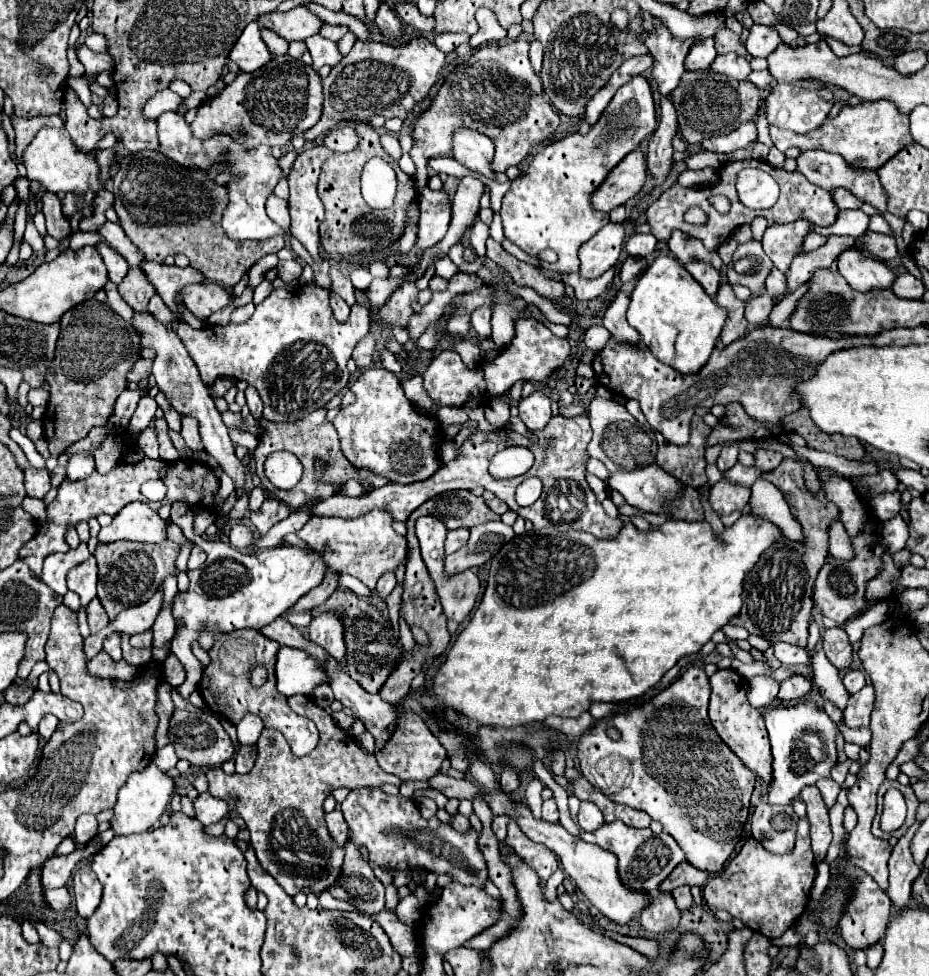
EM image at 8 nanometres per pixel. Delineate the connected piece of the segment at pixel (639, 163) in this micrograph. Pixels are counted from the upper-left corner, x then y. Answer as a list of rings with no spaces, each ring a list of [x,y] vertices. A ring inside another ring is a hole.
[[[637,148],[635,152],[631,152],[631,156],[623,158],[617,164],[617,168],[609,172],[603,186],[599,186],[599,190],[591,196],[591,206],[595,210],[611,212],[613,208],[635,198],[645,186],[647,180],[645,168],[647,168],[645,154]]]

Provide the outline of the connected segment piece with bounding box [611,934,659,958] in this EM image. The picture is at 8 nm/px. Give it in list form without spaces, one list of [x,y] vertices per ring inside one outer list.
[[[611,934],[613,940],[637,950],[639,954],[647,956],[647,958],[657,958],[659,956],[659,948],[655,940],[647,940],[647,938],[629,938],[629,936],[621,936],[621,934]]]

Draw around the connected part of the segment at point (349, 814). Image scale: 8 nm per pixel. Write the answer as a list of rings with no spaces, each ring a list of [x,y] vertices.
[[[355,788],[341,804],[343,816],[349,824],[349,842],[355,848],[365,846],[369,862],[387,870],[413,870],[425,868],[429,872],[449,874],[463,886],[485,888],[487,866],[477,844],[477,832],[457,832],[437,818],[425,820],[411,798],[389,796],[379,788]]]

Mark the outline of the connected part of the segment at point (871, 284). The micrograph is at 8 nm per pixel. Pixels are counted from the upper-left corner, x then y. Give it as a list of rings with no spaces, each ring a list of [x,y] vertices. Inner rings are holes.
[[[851,248],[839,256],[839,274],[859,292],[871,292],[875,288],[891,290],[897,278],[885,262],[865,258],[859,250]]]

